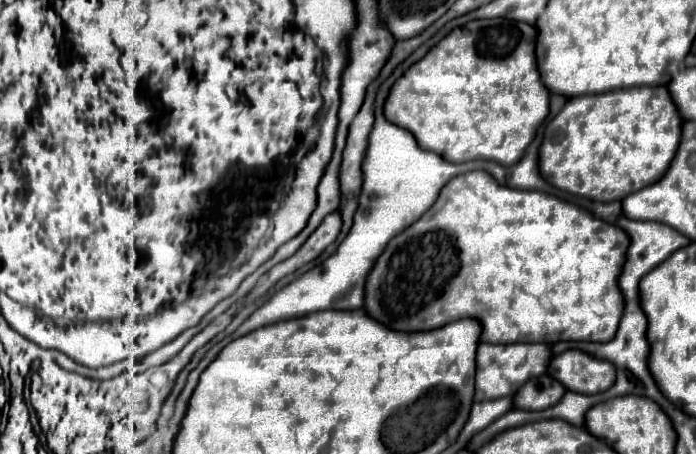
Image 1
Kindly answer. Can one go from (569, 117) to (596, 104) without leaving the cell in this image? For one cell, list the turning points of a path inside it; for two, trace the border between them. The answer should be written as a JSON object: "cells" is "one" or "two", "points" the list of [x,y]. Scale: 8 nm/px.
{"cells":"one","points":[[570,112]]}

